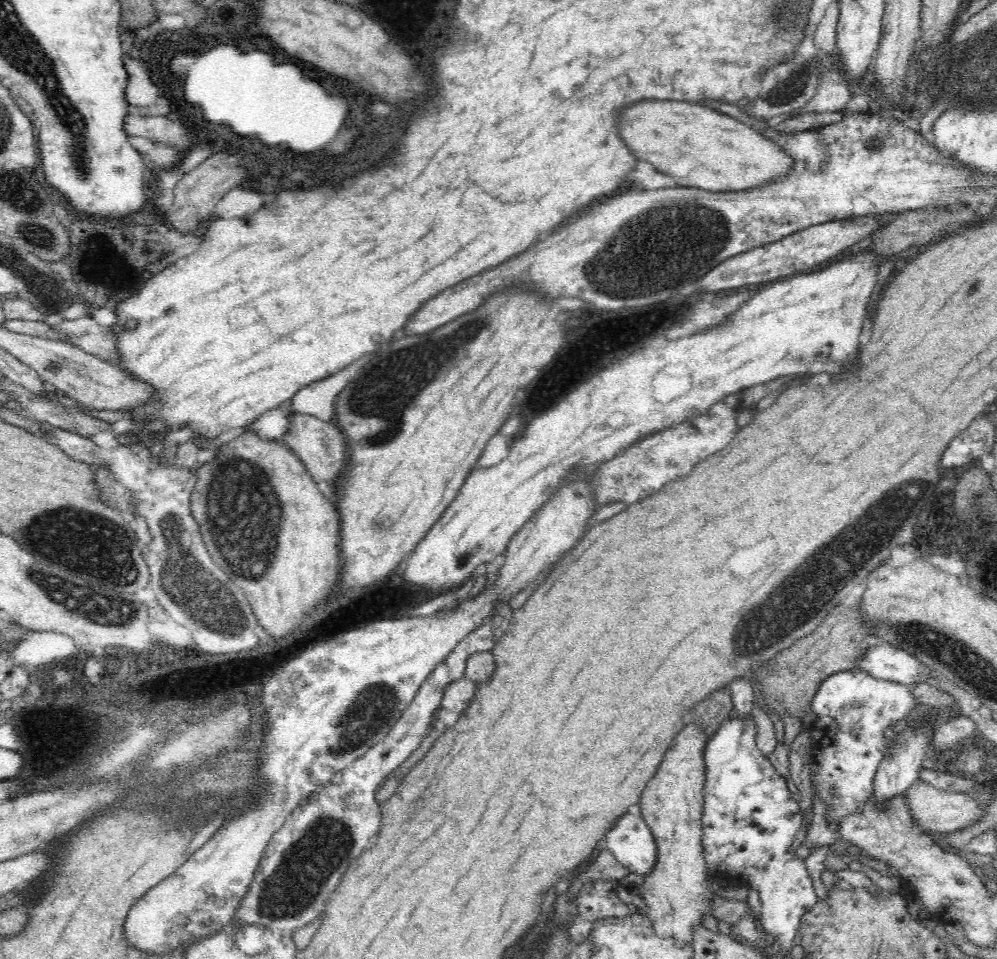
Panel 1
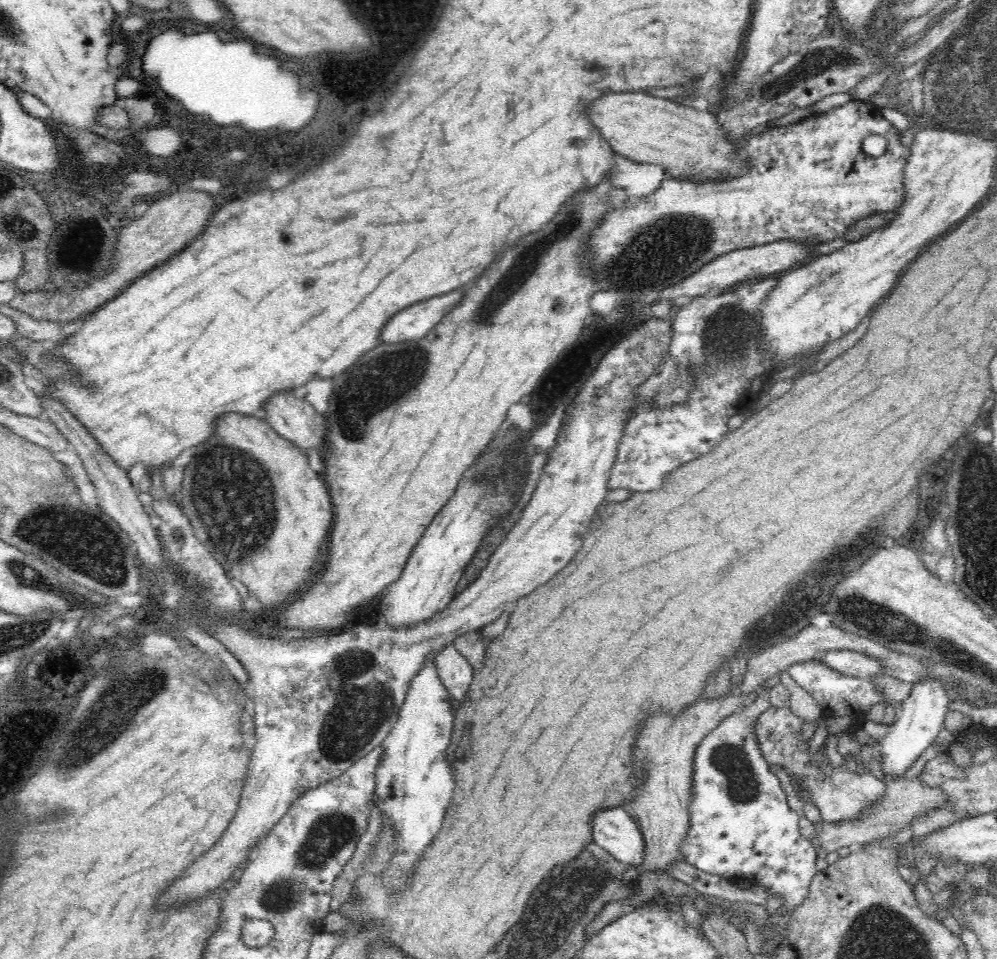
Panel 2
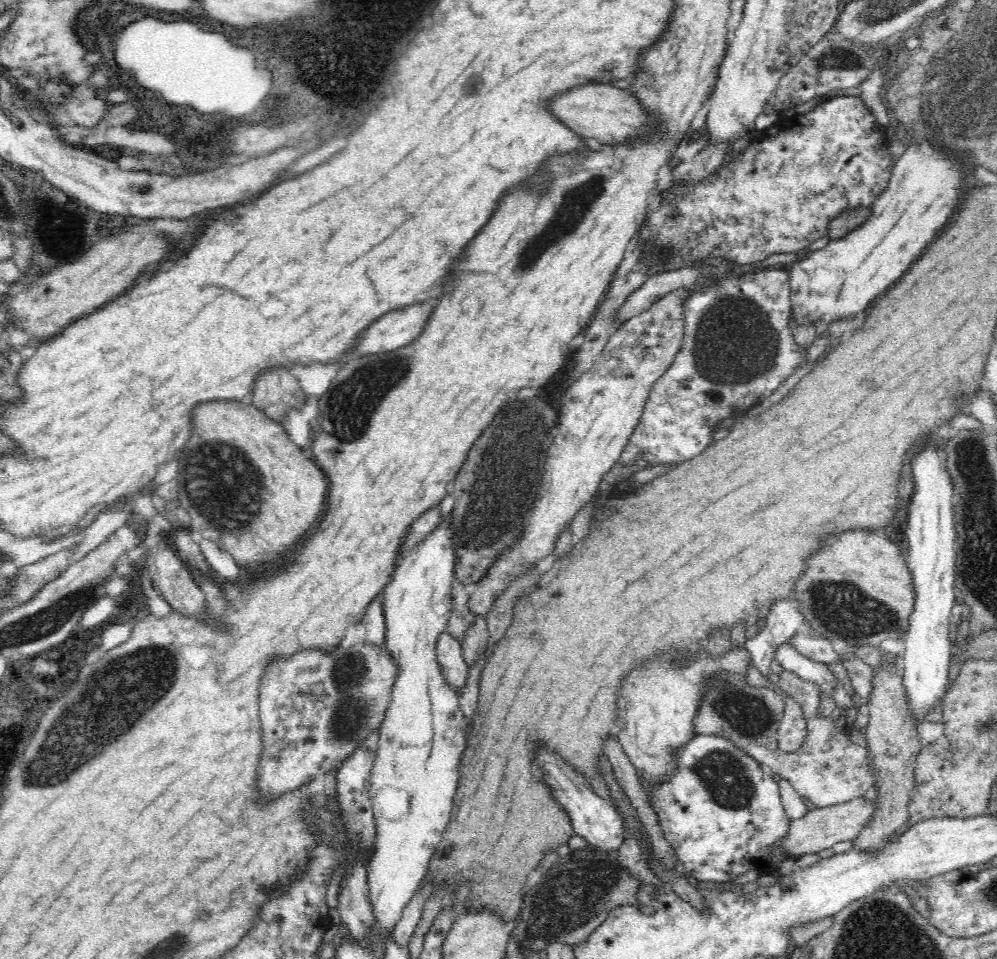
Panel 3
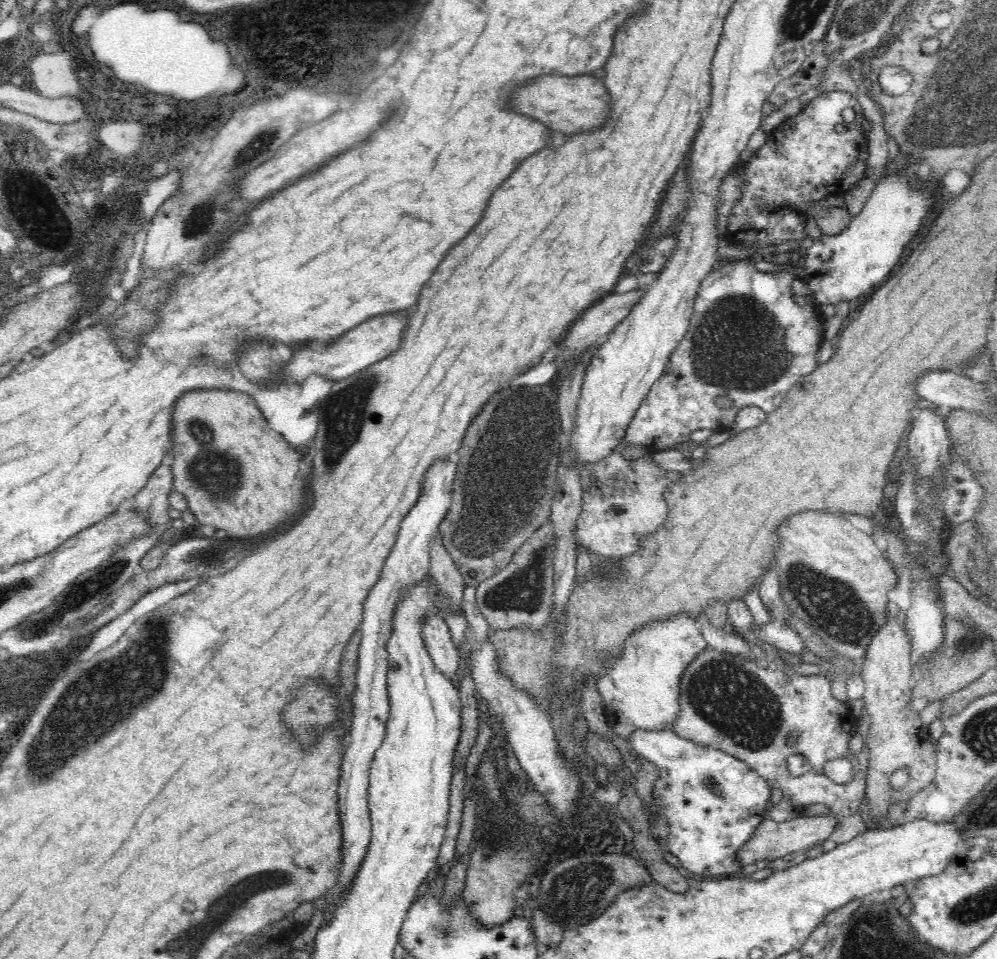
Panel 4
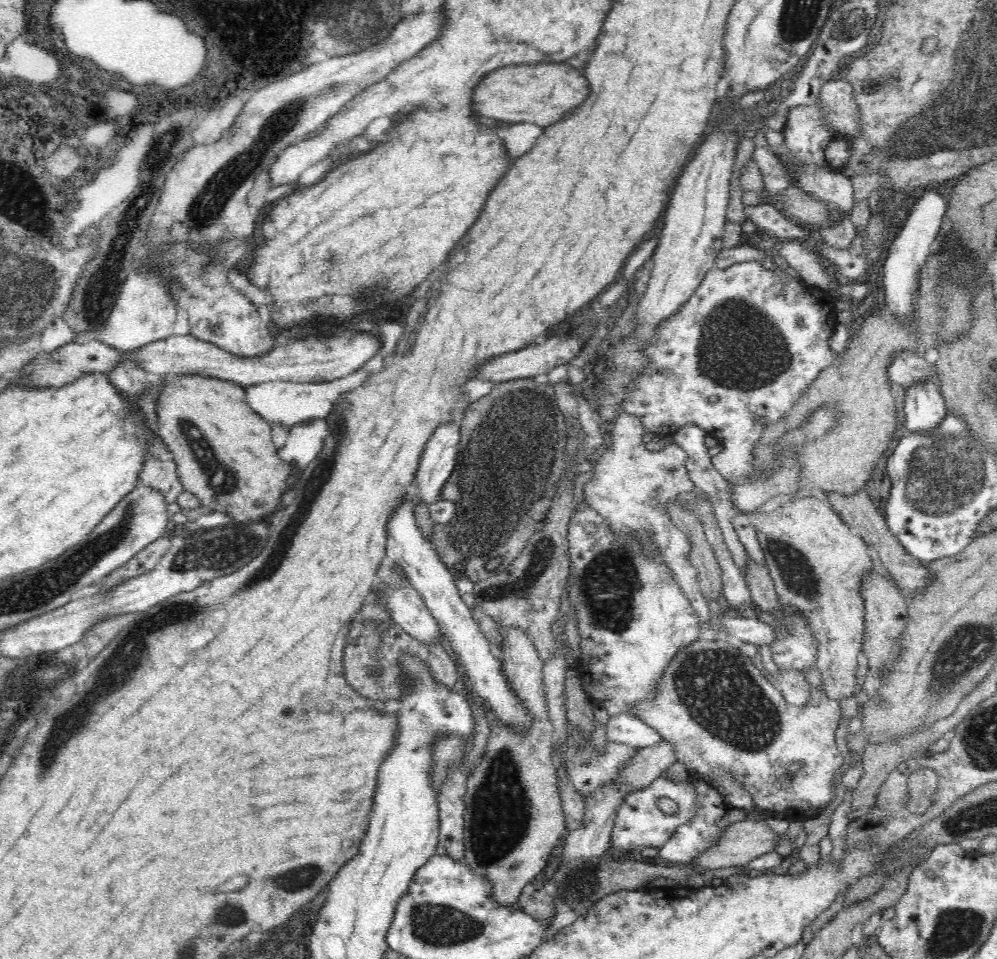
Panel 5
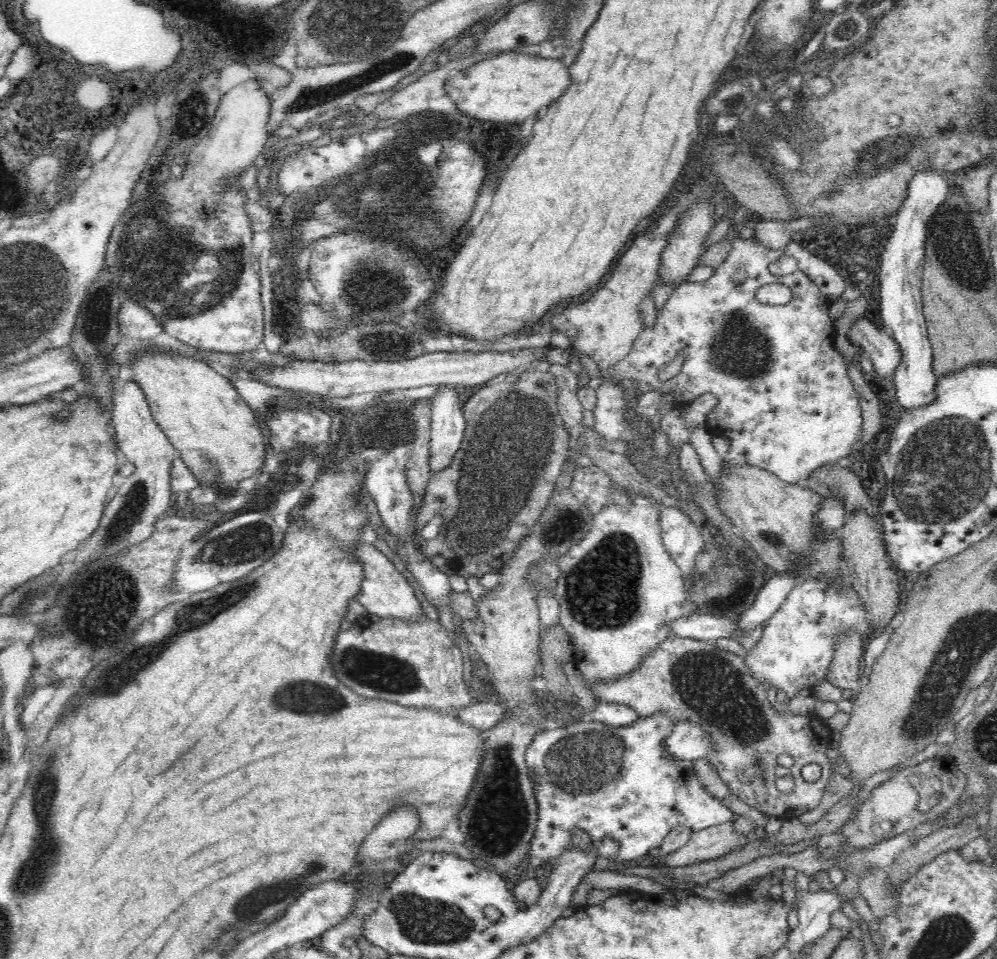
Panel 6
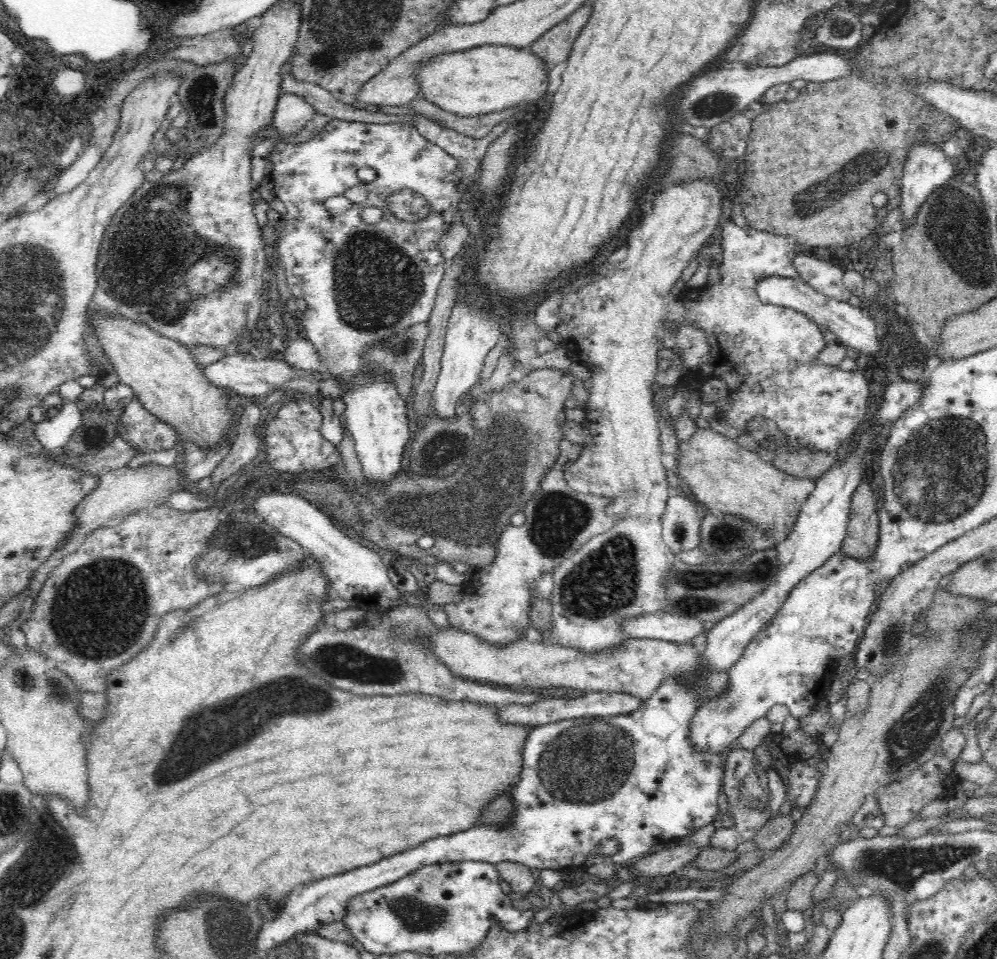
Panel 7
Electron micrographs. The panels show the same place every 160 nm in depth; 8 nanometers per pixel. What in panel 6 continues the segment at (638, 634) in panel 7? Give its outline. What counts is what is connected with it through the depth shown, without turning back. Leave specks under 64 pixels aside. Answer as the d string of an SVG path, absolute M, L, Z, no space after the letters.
M696 612L677 618L669 627L670 633L676 637L706 642L738 636L738 631L735 630L735 621Z

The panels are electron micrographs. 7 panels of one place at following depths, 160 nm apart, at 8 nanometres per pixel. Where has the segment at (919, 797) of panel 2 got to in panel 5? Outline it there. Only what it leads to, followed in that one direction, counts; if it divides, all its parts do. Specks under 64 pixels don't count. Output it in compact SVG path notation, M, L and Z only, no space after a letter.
M746 820L730 823L729 827L721 832L719 843L702 851L691 862L692 865L705 869L730 868L730 866L745 867L757 856L774 851L774 847L780 838L786 838L786 833L782 835L774 833L765 820Z

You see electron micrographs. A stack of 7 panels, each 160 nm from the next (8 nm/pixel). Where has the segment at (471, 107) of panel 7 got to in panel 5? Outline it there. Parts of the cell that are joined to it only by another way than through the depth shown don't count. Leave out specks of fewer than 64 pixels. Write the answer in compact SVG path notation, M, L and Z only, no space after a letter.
M532 64L532 66L504 66L474 88L474 110L482 116L502 122L534 122L548 126L558 122L568 110L576 108L588 96L589 82L582 72L568 64Z

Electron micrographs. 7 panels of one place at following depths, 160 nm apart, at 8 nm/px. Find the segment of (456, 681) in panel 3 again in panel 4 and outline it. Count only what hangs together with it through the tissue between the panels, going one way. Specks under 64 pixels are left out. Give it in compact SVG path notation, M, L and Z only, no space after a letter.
M440 613L428 615L423 624L424 643L434 665L453 681L457 681L458 666L462 664L458 647L452 641L449 626Z

